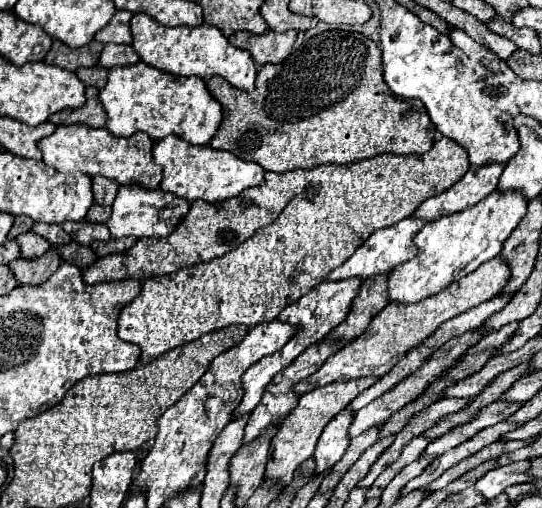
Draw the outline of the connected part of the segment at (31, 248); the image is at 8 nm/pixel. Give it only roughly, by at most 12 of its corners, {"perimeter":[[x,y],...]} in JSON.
{"perimeter":[[33,231],[19,235],[23,259],[37,259],[47,249],[49,241]]}

